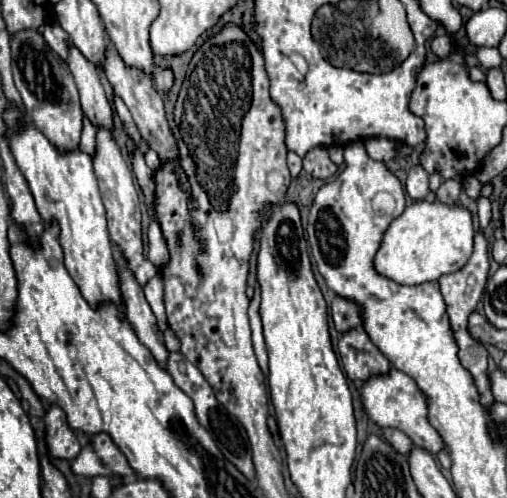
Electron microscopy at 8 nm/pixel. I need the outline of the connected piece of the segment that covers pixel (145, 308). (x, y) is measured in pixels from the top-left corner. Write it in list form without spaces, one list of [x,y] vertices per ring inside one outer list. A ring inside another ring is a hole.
[[[117,256],[117,264],[121,268],[121,290],[123,290],[123,304],[125,304],[127,320],[133,326],[139,342],[145,344],[151,350],[151,354],[155,356],[157,364],[163,370],[167,370],[169,350],[165,348],[163,332],[157,328],[157,320],[143,296],[143,288],[139,288],[139,284],[127,270],[125,260],[121,256]]]

